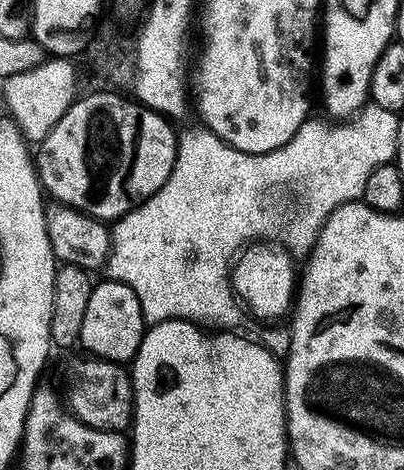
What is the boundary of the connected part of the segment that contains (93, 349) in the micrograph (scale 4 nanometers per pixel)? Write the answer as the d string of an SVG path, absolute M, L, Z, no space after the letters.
M114 280L96 281L91 288L91 295L85 307L84 320L81 321L78 345L84 346L92 358L104 358L106 362L127 364L134 359L145 333L145 319L137 292L129 284Z

